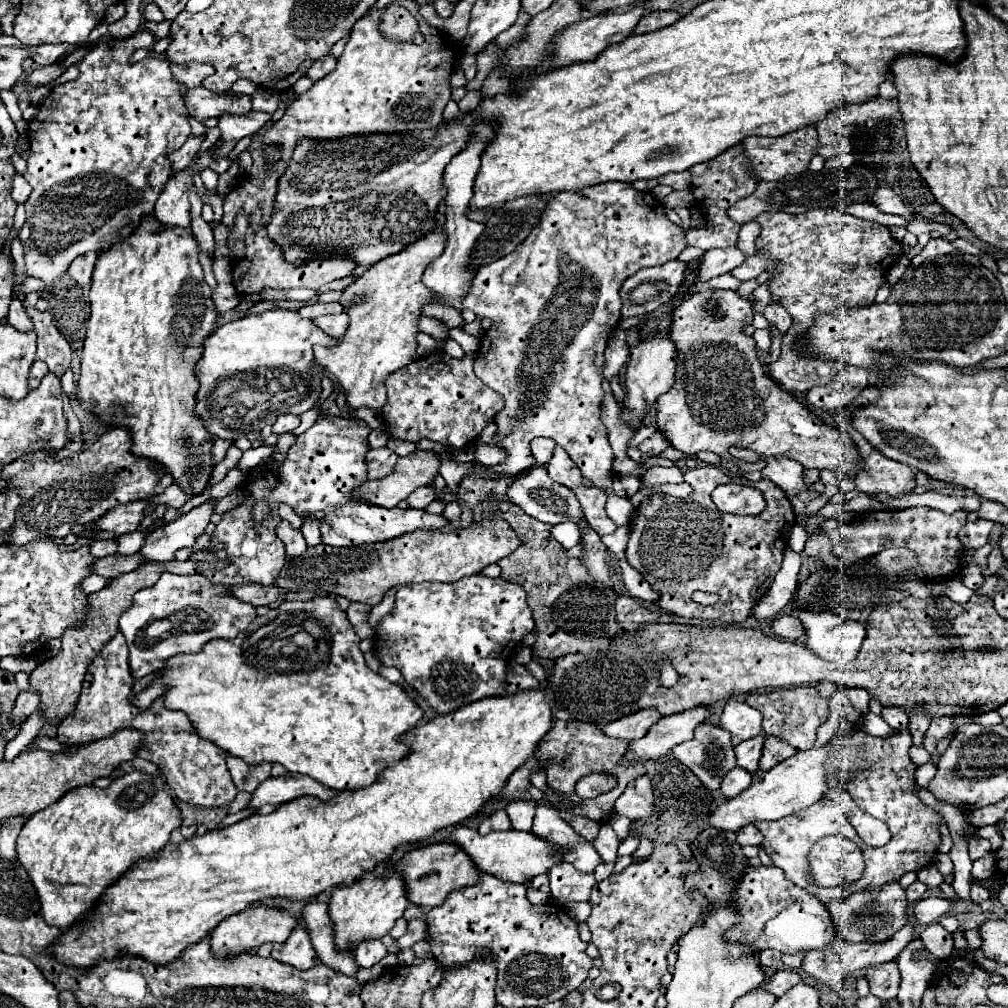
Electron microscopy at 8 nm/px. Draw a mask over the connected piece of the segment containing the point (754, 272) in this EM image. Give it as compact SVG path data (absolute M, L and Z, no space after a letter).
M756 252L754 256L746 258L744 264L740 268L734 268L730 274L740 280L740 282L746 282L746 280L752 280L756 278L760 272L766 270L766 252Z

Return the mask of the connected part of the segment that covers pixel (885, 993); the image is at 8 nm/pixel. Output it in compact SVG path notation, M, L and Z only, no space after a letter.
M896 962L874 964L874 968L866 970L866 980L870 984L870 992L882 1002L894 1000L898 996L900 986L900 970Z

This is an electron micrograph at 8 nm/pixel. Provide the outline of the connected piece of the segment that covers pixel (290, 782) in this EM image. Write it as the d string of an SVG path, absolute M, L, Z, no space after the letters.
M284 774L280 778L270 778L258 786L258 790L252 794L250 806L264 806L264 804L286 804L294 798L300 796L314 796L318 800L330 800L336 796L334 790L326 788L324 784L316 782L314 778L308 776L298 776L298 774Z

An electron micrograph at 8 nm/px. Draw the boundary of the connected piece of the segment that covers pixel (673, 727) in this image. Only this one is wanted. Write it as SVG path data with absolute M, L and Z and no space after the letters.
M696 706L694 710L684 710L660 718L648 734L640 740L630 742L628 760L656 760L670 752L676 744L682 744L694 736L694 728L704 724L712 714L710 706Z

